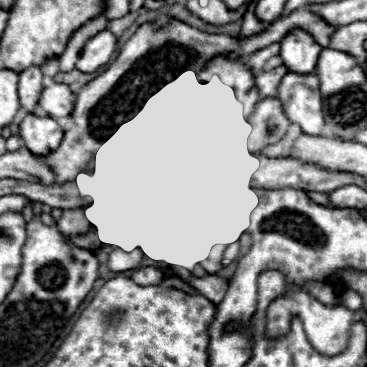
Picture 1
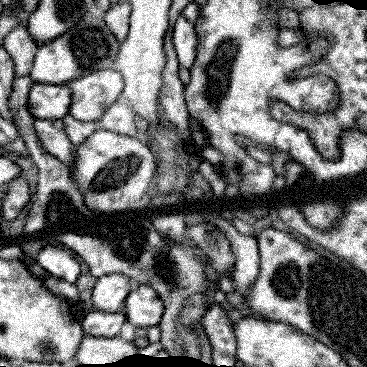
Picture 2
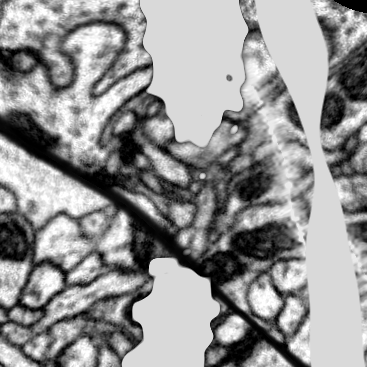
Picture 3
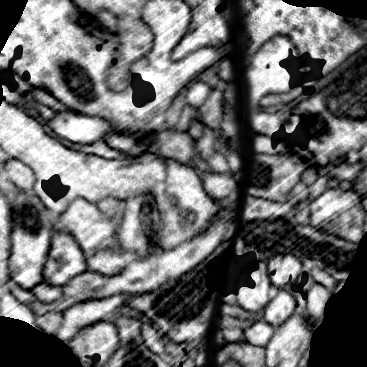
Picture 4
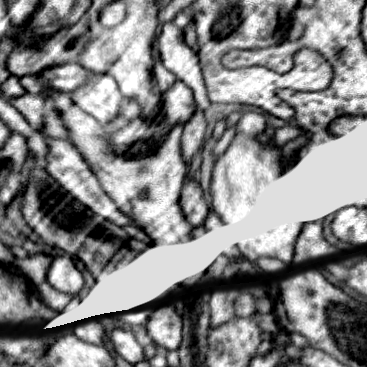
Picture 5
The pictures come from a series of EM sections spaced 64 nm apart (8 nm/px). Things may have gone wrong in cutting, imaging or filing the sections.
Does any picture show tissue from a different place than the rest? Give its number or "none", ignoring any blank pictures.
none

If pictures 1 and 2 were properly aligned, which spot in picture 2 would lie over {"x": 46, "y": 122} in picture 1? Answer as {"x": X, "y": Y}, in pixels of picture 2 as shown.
{"x": 132, "y": 303}

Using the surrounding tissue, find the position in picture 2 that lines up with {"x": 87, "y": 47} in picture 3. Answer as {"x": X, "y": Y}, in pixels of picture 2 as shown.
{"x": 317, "y": 90}

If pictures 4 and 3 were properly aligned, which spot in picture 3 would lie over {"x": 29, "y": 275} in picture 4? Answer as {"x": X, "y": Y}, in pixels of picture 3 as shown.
{"x": 11, "y": 300}

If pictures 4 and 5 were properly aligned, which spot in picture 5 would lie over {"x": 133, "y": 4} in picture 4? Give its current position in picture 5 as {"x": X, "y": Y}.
{"x": 314, "y": 46}

